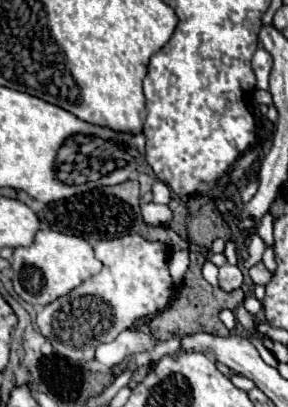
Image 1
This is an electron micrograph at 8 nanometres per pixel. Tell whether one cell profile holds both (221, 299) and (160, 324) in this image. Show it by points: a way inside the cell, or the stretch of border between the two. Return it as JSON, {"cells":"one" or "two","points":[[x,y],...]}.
{"cells":"one","points":[[192,312]]}

